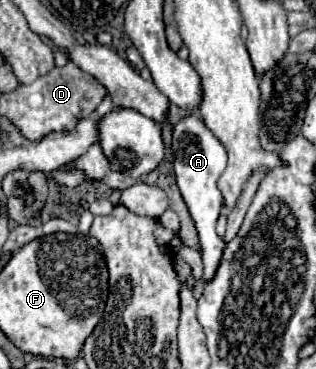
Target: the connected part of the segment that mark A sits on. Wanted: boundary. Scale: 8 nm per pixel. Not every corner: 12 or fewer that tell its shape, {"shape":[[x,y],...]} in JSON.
{"shape":[[199,116],[173,128],[177,186],[195,220],[211,280],[225,242],[215,232],[225,146]]}

